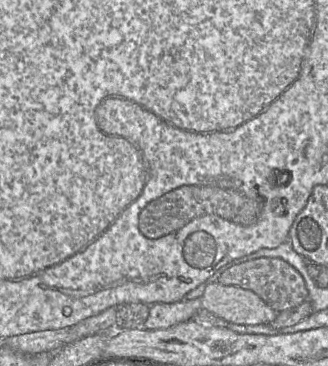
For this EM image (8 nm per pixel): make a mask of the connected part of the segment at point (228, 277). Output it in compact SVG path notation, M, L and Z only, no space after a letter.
M257 258L234 265L220 275L218 283L250 290L278 313L297 307L308 300L308 290L303 276L280 258Z

